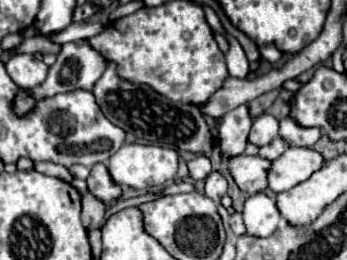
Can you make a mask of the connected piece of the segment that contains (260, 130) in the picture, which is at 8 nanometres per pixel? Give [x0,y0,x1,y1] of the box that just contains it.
[248,114,278,146]

